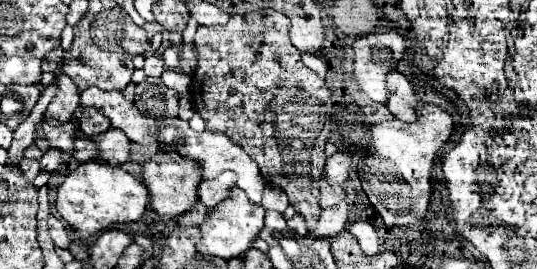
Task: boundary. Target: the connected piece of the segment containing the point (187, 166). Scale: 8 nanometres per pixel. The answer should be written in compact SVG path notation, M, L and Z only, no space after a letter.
M158 151L152 159L144 161L142 165L142 183L146 185L152 197L150 207L158 215L166 215L166 217L178 217L188 209L192 209L192 205L198 201L196 191L198 191L200 179L202 179L202 173L194 165L194 161L186 161L184 157L172 151Z

